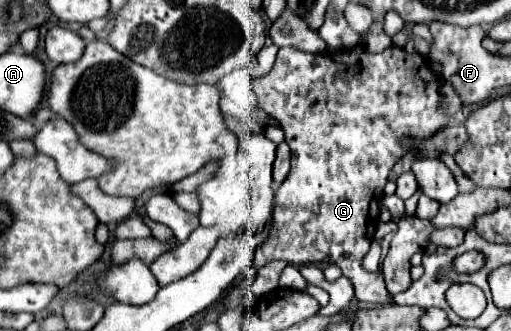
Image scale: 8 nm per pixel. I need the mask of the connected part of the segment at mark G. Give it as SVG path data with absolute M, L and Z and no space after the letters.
M357 45L323 55L283 47L271 71L253 79L251 85L257 95L257 105L277 121L285 133L285 143L291 147L291 171L275 189L273 225L269 237L257 247L253 259L255 269L275 259L283 259L289 265L333 263L351 279L357 299L385 303L389 291L385 289L383 277L379 273L367 273L361 267L361 259L369 251L379 223L383 185L391 168L410 152L414 139L433 135L451 121L449 113L439 111L445 99L441 77L433 71L429 59L419 53L409 55L403 47L395 45L381 53L371 53L363 45Z

